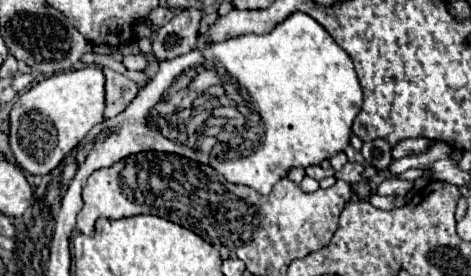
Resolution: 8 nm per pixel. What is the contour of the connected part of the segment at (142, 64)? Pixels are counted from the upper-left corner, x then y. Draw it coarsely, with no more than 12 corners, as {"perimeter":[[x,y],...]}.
{"perimeter":[[142,53],[124,55],[122,65],[130,71],[146,69]]}

